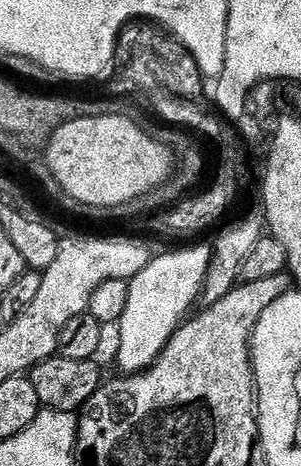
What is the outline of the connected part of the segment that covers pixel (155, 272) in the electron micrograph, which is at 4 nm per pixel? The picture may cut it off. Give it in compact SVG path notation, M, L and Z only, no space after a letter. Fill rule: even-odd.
M208 242L192 244L189 248L176 248L173 252L161 251L154 258L154 262L146 266L146 270L142 270L133 280L128 281L126 310L122 310L122 318L118 322L120 337L116 340L116 364L120 367L121 373L144 372L160 357L162 350L170 342L170 338L178 331L180 325L189 319L190 313L197 307L211 261L212 244Z

